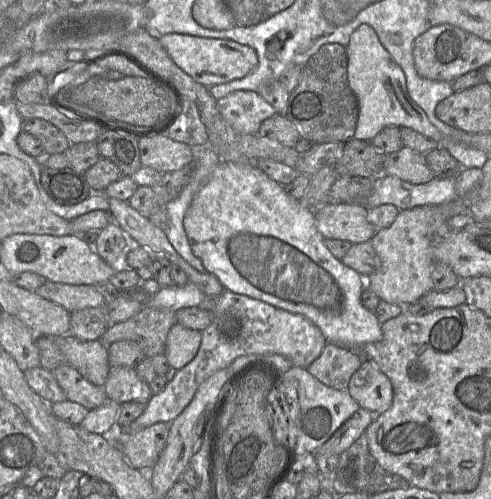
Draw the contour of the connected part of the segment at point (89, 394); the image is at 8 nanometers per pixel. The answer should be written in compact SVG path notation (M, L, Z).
M68 363L61 364L51 372L62 388L66 400L78 403L89 411L100 407L108 399L103 386L90 383Z

